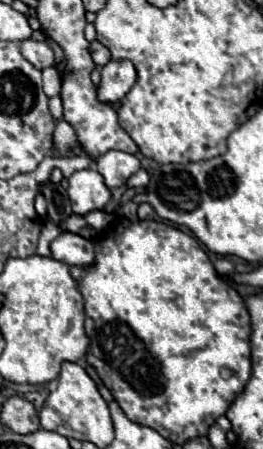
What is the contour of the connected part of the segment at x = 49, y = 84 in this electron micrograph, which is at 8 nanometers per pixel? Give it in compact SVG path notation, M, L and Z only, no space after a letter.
M51 66L51 68L43 70L43 90L49 98L57 96L61 92L61 74L57 68Z

